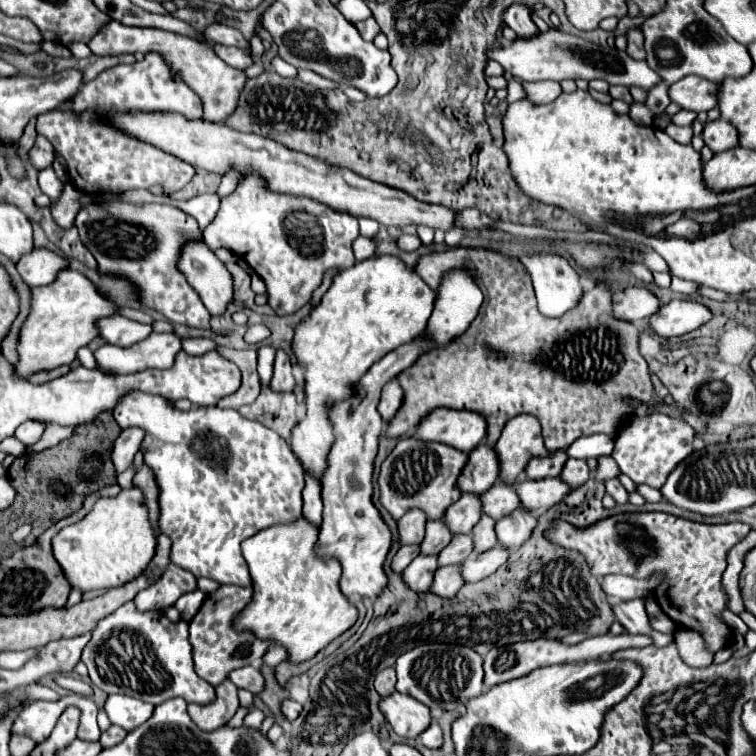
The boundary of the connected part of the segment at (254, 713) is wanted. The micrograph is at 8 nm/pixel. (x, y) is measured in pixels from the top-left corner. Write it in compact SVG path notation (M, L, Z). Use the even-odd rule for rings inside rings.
M252 709L251 712L245 717L243 723L250 728L259 729L264 719L265 715L262 711Z

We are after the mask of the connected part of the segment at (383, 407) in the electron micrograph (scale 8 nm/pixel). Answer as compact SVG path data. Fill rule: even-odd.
M395 380L387 382L383 392L381 392L379 406L377 406L377 410L379 410L379 414L383 416L385 422L387 422L387 418L391 418L391 414L395 414L401 400L403 400L403 390L399 390L399 384Z

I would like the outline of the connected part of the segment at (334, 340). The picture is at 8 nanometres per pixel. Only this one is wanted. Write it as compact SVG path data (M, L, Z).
M373 256L341 270L321 302L295 326L291 348L297 362L305 368L307 414L293 428L289 446L305 474L321 482L327 470L329 452L335 442L335 430L329 418L331 406L345 400L359 404L359 398L363 398L363 392L357 388L359 378L387 352L421 336L433 304L435 292L399 258Z

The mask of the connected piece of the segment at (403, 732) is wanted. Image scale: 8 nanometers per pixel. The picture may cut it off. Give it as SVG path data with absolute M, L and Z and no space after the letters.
M393 692L381 700L381 712L401 738L417 738L431 722L429 708L409 694Z

